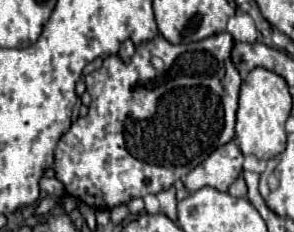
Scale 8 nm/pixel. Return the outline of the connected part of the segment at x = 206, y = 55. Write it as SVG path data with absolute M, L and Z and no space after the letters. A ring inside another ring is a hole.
M227 32L193 44L171 44L157 34L153 40L135 46L129 64L117 54L107 56L101 68L85 76L87 92L91 94L87 116L77 118L55 148L53 170L55 178L65 186L65 194L79 198L95 210L129 204L131 198L143 198L171 188L177 178L189 174L213 150L231 142L235 136L237 92L241 84L241 78L237 78L237 86L231 86L229 80L225 82L225 60L229 60L231 48L233 38ZM151 58L159 58L163 68L155 70Z

